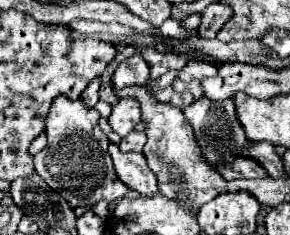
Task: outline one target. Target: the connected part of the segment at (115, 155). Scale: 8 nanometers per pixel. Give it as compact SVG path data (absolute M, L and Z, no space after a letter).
M110 143L108 147L112 161L114 161L114 169L118 173L118 178L138 193L142 193L144 197L150 197L159 190L157 178L150 169L146 159L142 157L142 153L122 153L118 149L118 145Z

